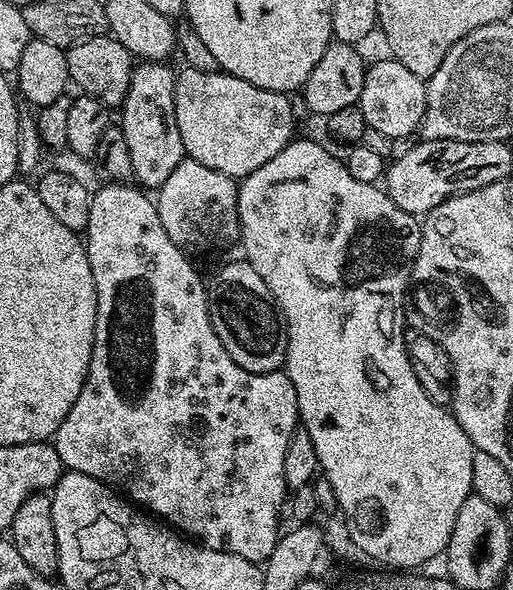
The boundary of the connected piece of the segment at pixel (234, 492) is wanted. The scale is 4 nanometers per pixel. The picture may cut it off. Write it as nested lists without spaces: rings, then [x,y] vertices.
[[[104,183],[99,187],[100,190],[92,193],[86,230],[86,248],[96,288],[94,347],[82,391],[78,399],[74,399],[74,407],[70,407],[70,415],[62,419],[56,432],[54,444],[58,455],[65,470],[98,479],[103,485],[119,491],[129,502],[143,507],[151,516],[200,544],[214,551],[233,553],[247,561],[264,563],[274,551],[276,540],[282,533],[279,528],[280,512],[285,512],[286,498],[290,493],[282,463],[286,460],[290,435],[300,420],[294,383],[290,383],[287,372],[251,373],[230,359],[230,351],[222,347],[222,339],[218,339],[218,331],[214,331],[214,323],[210,323],[205,278],[200,278],[199,271],[188,262],[189,254],[179,249],[170,235],[166,235],[166,227],[162,227],[155,200],[143,188],[132,183]]]

